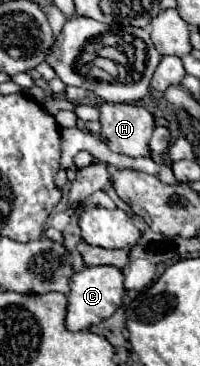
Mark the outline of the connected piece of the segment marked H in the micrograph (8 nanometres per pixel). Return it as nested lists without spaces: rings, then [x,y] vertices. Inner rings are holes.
[[[107,102],[95,104],[95,108],[99,110],[99,122],[101,122],[99,138],[101,142],[107,144],[109,150],[127,154],[131,158],[141,158],[141,156],[151,154],[149,138],[155,128],[155,118],[147,108],[137,106],[137,104],[107,104]]]

